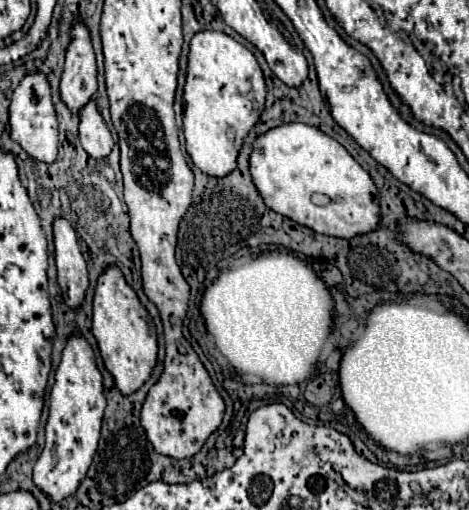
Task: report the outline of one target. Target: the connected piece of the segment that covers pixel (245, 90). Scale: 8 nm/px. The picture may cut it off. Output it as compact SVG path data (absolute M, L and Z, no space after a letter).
M218 30L194 34L184 84L184 136L190 158L204 174L222 176L234 170L242 140L262 114L264 96L260 64L244 44Z

